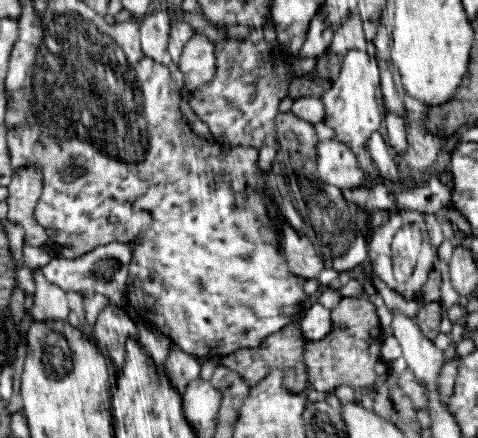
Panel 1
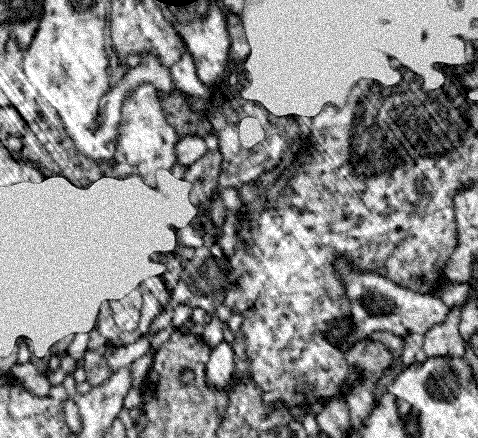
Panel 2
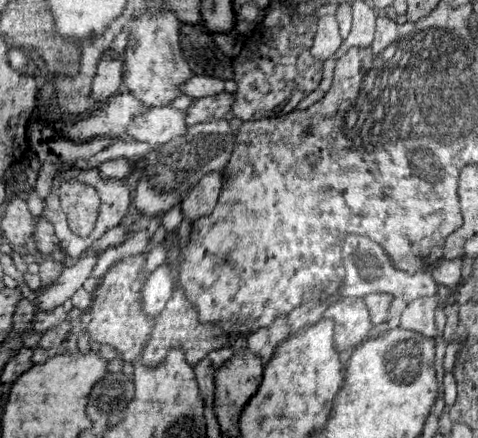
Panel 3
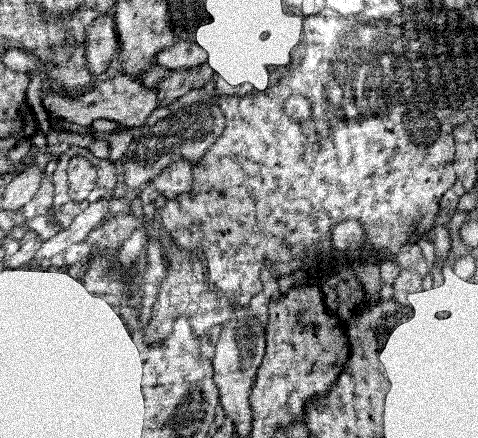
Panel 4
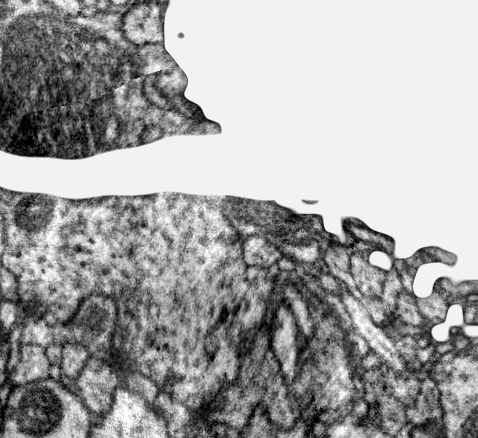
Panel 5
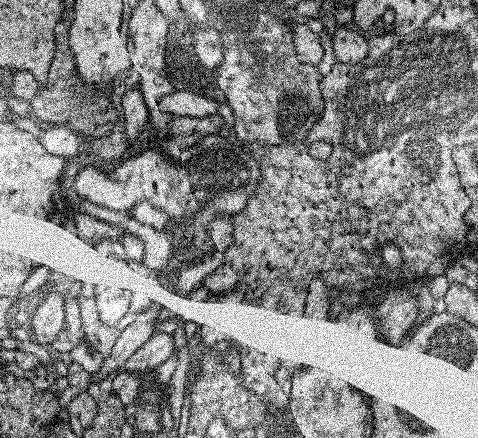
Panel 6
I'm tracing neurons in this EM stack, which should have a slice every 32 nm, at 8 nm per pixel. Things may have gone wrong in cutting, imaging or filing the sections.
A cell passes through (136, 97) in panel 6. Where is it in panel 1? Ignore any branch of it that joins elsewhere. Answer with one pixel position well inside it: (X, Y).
(395, 130)

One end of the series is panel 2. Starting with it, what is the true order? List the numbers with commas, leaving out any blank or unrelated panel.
2, 1, 3, 5, 4, 6

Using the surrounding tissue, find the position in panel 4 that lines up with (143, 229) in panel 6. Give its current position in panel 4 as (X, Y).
(105, 136)

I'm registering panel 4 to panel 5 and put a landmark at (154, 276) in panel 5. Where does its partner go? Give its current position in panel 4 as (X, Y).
(294, 199)

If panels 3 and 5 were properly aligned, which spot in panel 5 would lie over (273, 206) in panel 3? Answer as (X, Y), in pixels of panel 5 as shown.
(183, 273)

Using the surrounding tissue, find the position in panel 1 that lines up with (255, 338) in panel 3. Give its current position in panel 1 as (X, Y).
(193, 364)

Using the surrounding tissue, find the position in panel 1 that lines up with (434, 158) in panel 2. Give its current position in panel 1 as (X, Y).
(66, 140)

